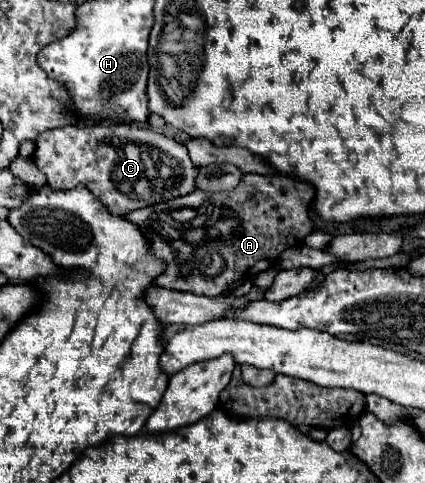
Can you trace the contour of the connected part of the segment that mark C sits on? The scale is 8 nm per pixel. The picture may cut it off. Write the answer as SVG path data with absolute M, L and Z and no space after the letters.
M84 124L56 128L38 136L32 158L46 174L50 188L70 190L82 184L90 188L90 192L104 206L108 206L112 214L120 216L144 206L170 202L196 190L198 166L190 160L186 146L150 128L144 130L126 124Z

